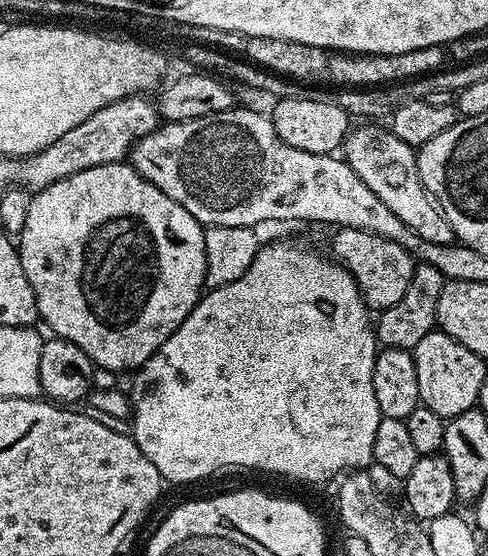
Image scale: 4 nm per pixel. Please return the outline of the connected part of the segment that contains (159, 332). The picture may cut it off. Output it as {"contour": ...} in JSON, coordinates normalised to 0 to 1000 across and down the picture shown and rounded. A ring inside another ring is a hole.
{"contour":[[[238,290],[211,299],[180,302],[176,308],[158,309],[119,329],[76,344],[64,354],[57,388],[49,396],[49,412],[33,435],[37,459],[49,475],[49,489],[57,496],[57,511],[66,511],[66,525],[74,532],[80,574],[102,585],[105,603],[139,612],[193,649],[195,660],[213,665],[244,669],[281,667],[283,660],[299,653],[324,631],[328,619],[369,590],[369,583],[393,561],[393,554],[416,527],[420,507],[420,412],[414,401],[385,381],[385,374],[369,374],[352,353],[336,353],[320,331],[295,324],[287,309],[279,309],[264,290]]]}

